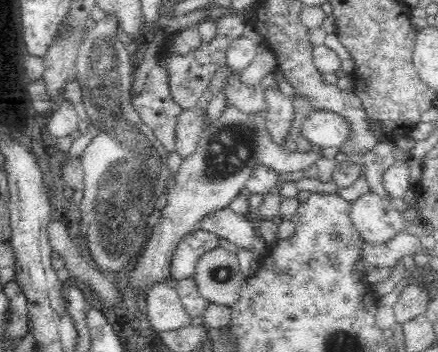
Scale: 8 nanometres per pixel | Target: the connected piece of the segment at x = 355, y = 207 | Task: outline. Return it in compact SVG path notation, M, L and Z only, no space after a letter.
M367 190L350 202L350 217L362 240L383 244L404 229L401 212L391 205L389 196Z

